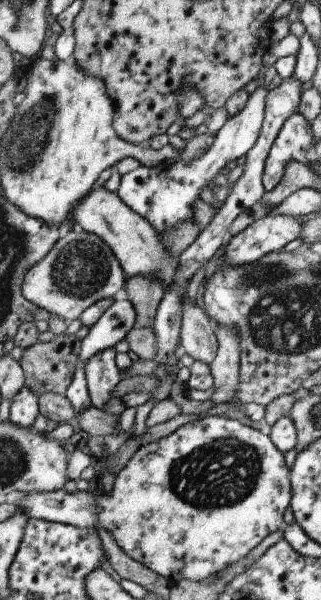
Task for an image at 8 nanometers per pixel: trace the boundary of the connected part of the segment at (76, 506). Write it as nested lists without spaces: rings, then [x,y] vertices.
[[[206,416],[201,420],[189,422],[179,427],[175,432],[152,441],[143,446],[139,446],[127,464],[121,469],[116,476],[116,484],[110,493],[102,491],[98,483],[92,483],[87,491],[75,491],[70,493],[68,490],[61,489],[57,492],[29,492],[25,493],[17,500],[16,508],[25,510],[29,514],[30,519],[47,520],[49,522],[63,523],[73,525],[82,529],[97,526],[100,524],[105,527],[115,539],[115,542],[129,555],[131,558],[138,560],[141,564],[147,566],[151,570],[157,572],[161,576],[167,578],[171,584],[177,584],[180,580],[191,579],[199,582],[205,581],[211,575],[234,565],[251,552],[255,550],[255,546],[259,546],[269,534],[283,530],[286,524],[283,523],[283,516],[287,512],[287,506],[291,506],[293,498],[293,490],[290,481],[291,471],[287,468],[285,456],[279,450],[279,447],[273,442],[267,431],[256,430],[242,424],[241,421],[222,416]]]

